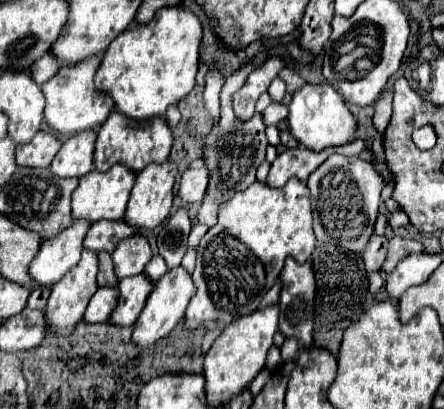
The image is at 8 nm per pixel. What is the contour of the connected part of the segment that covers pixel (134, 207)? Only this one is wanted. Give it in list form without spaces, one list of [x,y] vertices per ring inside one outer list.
[[[165,160],[161,166],[145,166],[131,190],[125,220],[147,230],[159,226],[171,212],[175,176],[177,164],[171,160]]]

